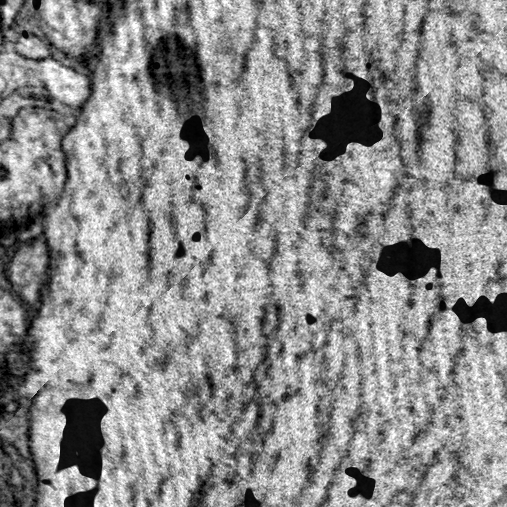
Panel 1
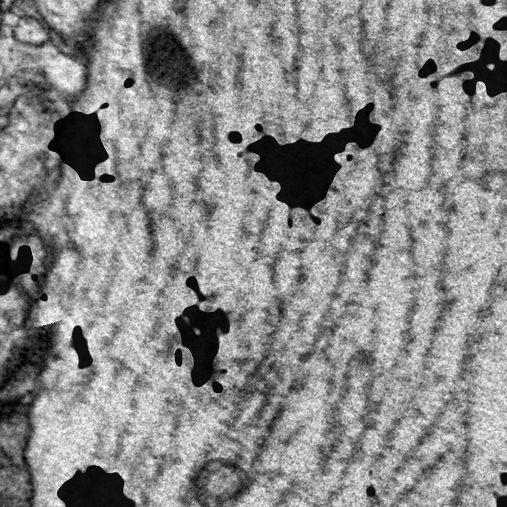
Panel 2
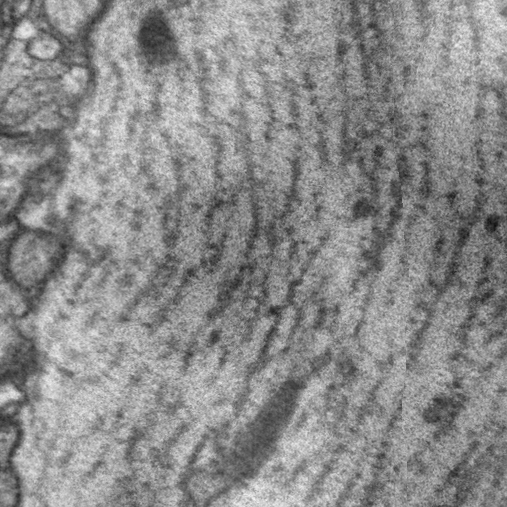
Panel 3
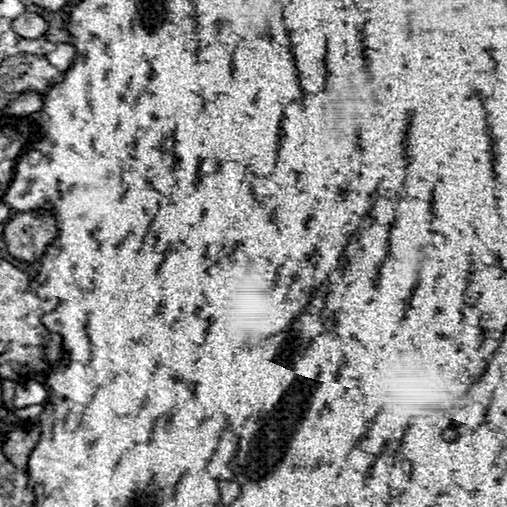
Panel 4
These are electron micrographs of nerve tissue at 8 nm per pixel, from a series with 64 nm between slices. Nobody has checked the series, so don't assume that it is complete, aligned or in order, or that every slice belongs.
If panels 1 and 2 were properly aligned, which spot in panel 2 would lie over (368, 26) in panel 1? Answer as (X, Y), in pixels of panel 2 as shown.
(365, 31)

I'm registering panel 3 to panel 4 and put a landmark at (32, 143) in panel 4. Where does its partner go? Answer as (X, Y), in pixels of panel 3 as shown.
(45, 160)

